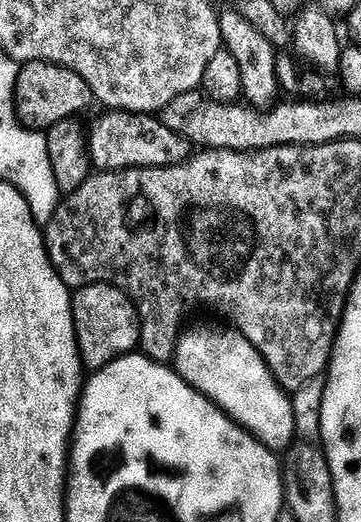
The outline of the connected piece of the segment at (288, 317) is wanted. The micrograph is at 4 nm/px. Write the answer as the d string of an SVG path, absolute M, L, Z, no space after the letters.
M318 146L266 147L263 151L206 149L200 154L203 155L195 154L189 163L181 163L175 167L131 167L129 171L108 170L91 174L79 188L59 202L49 222L45 224L46 251L50 254L50 260L58 271L58 276L66 282L67 287L77 289L88 283L111 283L114 287L119 287L134 302L134 306L138 308L138 319L142 323L140 347L146 358L155 361L173 360L174 349L183 330L178 318L181 317L186 303L199 299L202 303L211 303L224 318L231 319L226 321L232 324L233 330L241 333L265 357L270 370L283 388L294 393L297 387L304 386L309 379L314 379L321 371L323 374L327 370L340 326L335 319L304 319L306 307L299 305L296 300L297 261L303 258L312 239L318 233L322 233L320 215L316 217L316 205L312 205L320 203L322 197L322 181L318 181L318 173L314 177L314 171L318 171Z

